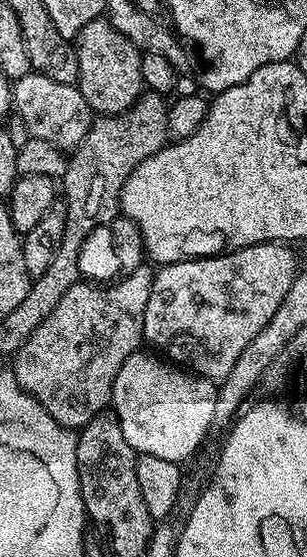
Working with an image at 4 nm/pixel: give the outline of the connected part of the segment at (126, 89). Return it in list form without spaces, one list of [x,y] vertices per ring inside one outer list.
[[[105,17],[92,20],[83,27],[74,40],[74,49],[79,59],[76,86],[81,90],[83,99],[87,99],[93,108],[94,114],[112,115],[128,111],[141,96],[145,84],[141,70],[142,50],[125,35],[115,31]]]

